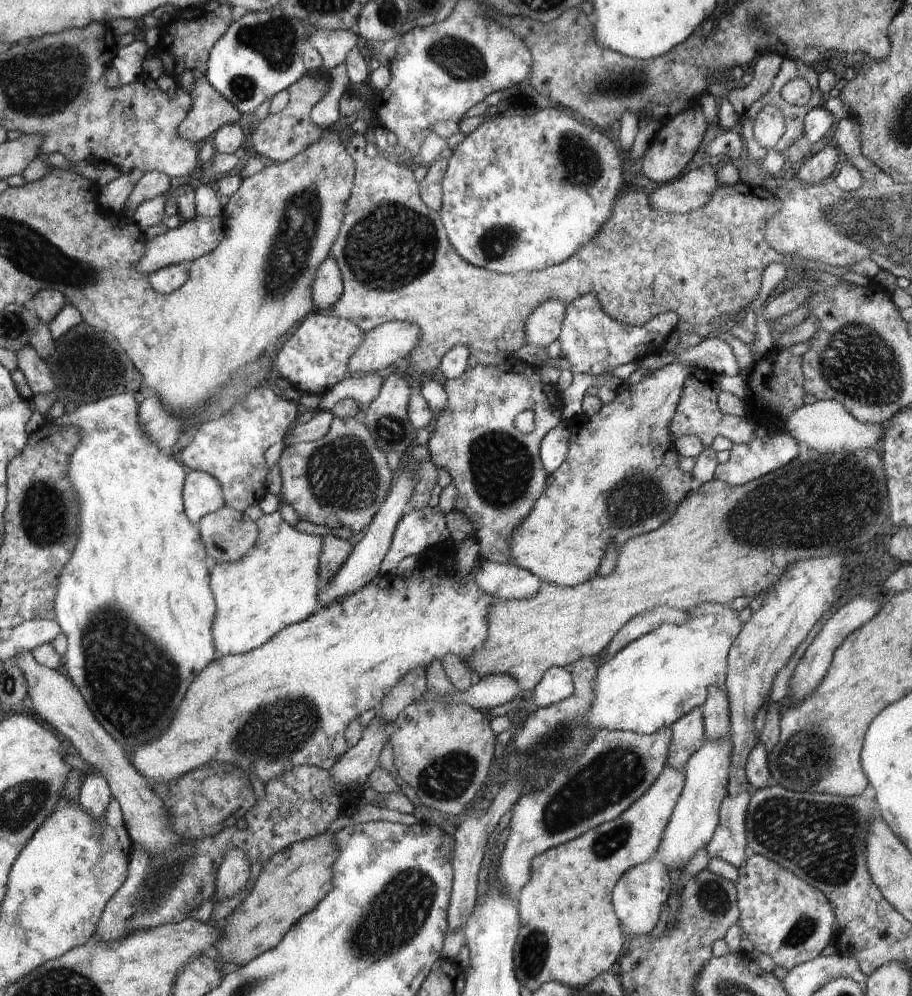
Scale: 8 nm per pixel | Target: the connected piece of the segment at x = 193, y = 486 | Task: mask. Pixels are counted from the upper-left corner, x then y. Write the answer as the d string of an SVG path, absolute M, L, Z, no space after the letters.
M188 470L183 486L183 507L190 522L226 506L220 483L204 471Z

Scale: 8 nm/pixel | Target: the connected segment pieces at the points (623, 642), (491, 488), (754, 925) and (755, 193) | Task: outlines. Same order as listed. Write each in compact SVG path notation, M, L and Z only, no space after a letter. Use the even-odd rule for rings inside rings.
M656 607L652 610L638 614L630 619L608 643L601 658L604 660L611 659L617 652L626 648L632 641L656 630L658 626L664 623L675 625L686 622L688 611L681 611L670 607Z
M516 362L514 366L508 366L508 370L502 370L494 365L476 365L470 366L466 369L458 378L454 380L446 380L443 384L445 391L447 392L447 408L434 417L434 421L431 425L431 437L427 442L431 454L431 461L440 468L443 468L448 476L451 477L451 482L456 485L458 489L458 496L454 507L462 510L464 514L470 519L473 529L476 531L475 541L479 544L479 554L486 561L493 563L504 563L505 565L513 564L513 552L511 551L511 541L513 540L513 531L517 529L517 525L521 523L533 509L535 502L543 495L546 488L546 481L550 474L546 472L543 467L539 450L541 447L541 440L545 434L548 434L560 421L562 421L562 409L563 399L562 392L556 383L547 384L540 379L540 368L536 365L522 364ZM524 410L532 410L535 416L534 424L535 428L532 433L524 434L518 431L515 427L514 419L517 414L524 412Z
M750 853L744 866L737 868L739 879L737 888L737 907L739 919L737 925L743 936L752 941L753 948L763 954L768 954L778 967L792 970L796 965L815 959L822 950L832 943L835 932L832 930L835 912L831 902L818 890L808 886L801 878L789 873L778 863L772 862L756 853Z
M353 134L350 140L348 140L348 148L345 148L348 151L348 154L354 159L355 177L353 180L354 181L353 189L352 189L351 195L349 196L349 199L346 205L345 217L344 217L342 226L340 227L340 234L338 234L338 238L336 238L336 242L334 242L331 248L330 256L332 256L333 259L337 262L337 265L339 266L339 269L341 272L341 277L343 280L343 291L341 294L340 300L336 302L336 304L333 306L330 313L334 313L337 317L348 319L350 322L353 322L354 324L356 324L358 328L361 328L365 333L368 332L369 330L372 330L373 328L376 328L377 326L380 326L381 324L384 324L390 321L406 321L412 325L419 326L421 328L421 339L419 340L418 346L407 357L410 361L410 365L412 366L411 375L414 378L417 378L423 373L429 374L430 372L433 372L434 370L436 370L436 368L438 368L440 364L440 361L442 360L442 358L444 358L444 355L449 350L452 350L456 345L467 346L471 350L472 353L474 351L484 351L487 353L513 354L523 344L527 343L527 336L525 333L525 322L527 321L527 318L532 314L532 311L536 309L537 306L540 306L540 303L543 303L543 302L546 302L547 300L552 300L552 299L557 300L558 302L561 302L564 305L566 305L568 303L571 303L572 301L575 301L577 298L587 295L588 293L593 294L593 295L595 294L597 296L597 300L599 301L600 308L608 316L611 316L613 319L623 322L624 324L632 325L635 327L641 327L642 325L646 324L651 318L654 318L656 315L659 315L660 313L668 313L668 312L676 313L677 317L679 318L678 321L683 320L694 326L700 326L700 324L712 325L711 323L713 322L714 318L718 318L718 316L720 316L720 318L722 318L722 316L735 316L741 312L740 310L745 310L747 308L748 304L750 304L752 300L754 300L758 296L758 292L760 292L760 287L761 287L762 272L764 272L764 269L769 264L772 264L772 262L778 262L778 263L789 262L789 259L787 258L786 255L783 255L780 251L774 250L771 246L768 246L768 243L764 240L764 235L765 235L765 230L767 229L768 219L771 219L777 213L777 211L781 210L781 200L777 199L772 193L766 194L768 188L764 189L760 186L753 187L752 185L749 185L748 183L745 183L744 181L738 181L736 184L722 185L720 186L720 188L715 189L714 194L712 195L712 198L709 199L709 201L706 204L704 204L699 209L693 210L692 212L689 212L689 213L663 213L663 212L657 211L656 209L653 209L651 207L649 196L646 195L645 192L642 192L642 190L640 190L640 192L631 191L627 194L624 194L624 196L620 196L620 198L616 199L616 202L614 203L614 206L613 206L613 213L611 214L611 217L607 221L605 221L605 223L597 230L597 233L589 240L588 243L586 243L583 247L581 247L579 251L576 251L576 254L573 254L570 258L568 258L568 260L565 260L563 263L558 263L557 265L549 266L549 267L546 267L544 270L539 270L539 271L526 272L525 270L519 270L519 271L516 271L515 273L510 273L510 274L493 273L492 271L474 266L473 264L466 262L456 252L456 249L453 248L452 243L449 241L449 238L447 237L446 229L444 228L444 225L442 224L440 215L437 212L434 212L434 210L432 210L431 208L428 208L426 204L424 204L421 194L419 193L419 184L416 182L415 173L409 168L408 163L405 163L405 164L398 163L396 162L394 158L390 159L385 154L380 154L379 156L375 158L369 158L366 155L365 143L368 138L369 138L369 134L363 134L363 135ZM352 262L364 262L364 276L362 276L362 280L364 280L364 282L356 278L356 274L354 274L354 270L358 270L358 268L352 268Z

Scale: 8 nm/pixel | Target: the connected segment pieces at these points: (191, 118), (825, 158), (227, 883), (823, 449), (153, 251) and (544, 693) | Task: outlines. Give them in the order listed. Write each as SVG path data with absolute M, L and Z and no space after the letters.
M204 75L195 79L194 88L189 95L193 103L177 130L182 138L196 144L221 126L239 122L241 112Z
M833 145L826 146L816 155L812 154L803 164L798 165L800 170L797 170L796 177L802 183L808 182L810 185L830 181L841 160L842 153L838 148Z
M232 847L215 874L215 900L221 901L242 892L250 880L251 862L245 852Z
M822 399L811 405L804 405L792 414L777 422L780 429L792 435L799 444L804 443L817 454L848 452L872 448L881 439L883 425L861 423L856 420L841 402L834 399Z
M196 215L194 218L186 220L182 226L170 229L163 235L155 237L151 241L146 241L144 256L137 262L135 267L145 275L162 270L170 265L180 265L190 262L212 252L225 237L225 226L222 218L208 218Z
M552 667L546 670L542 680L533 688L532 707L544 708L570 698L573 678L569 668Z

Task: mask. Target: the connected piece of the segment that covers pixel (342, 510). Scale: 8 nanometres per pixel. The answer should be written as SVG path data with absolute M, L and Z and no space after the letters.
M335 417L332 421L330 430L328 434L325 434L322 438L319 438L315 441L293 443L287 445L280 456L280 474L281 474L281 496L283 504L290 505L295 509L295 513L299 517L299 520L309 520L314 524L320 524L320 526L328 526L328 528L350 528L351 532L355 535L362 535L366 530L367 526L372 522L372 519L377 515L378 510L380 510L380 505L390 491L392 483L394 482L394 477L396 474L392 474L391 468L389 467L389 462L387 461L388 454L383 453L380 449L377 448L376 443L374 442L368 427L365 423L358 421L355 417L348 417L347 419L339 419Z

